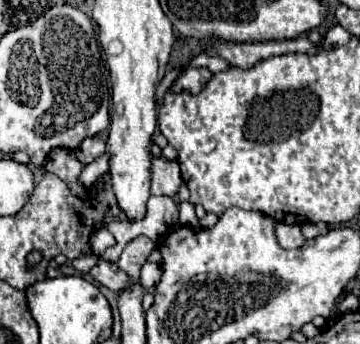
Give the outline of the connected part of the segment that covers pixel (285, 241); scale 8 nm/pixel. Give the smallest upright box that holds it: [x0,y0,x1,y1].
[277,223,307,249]

